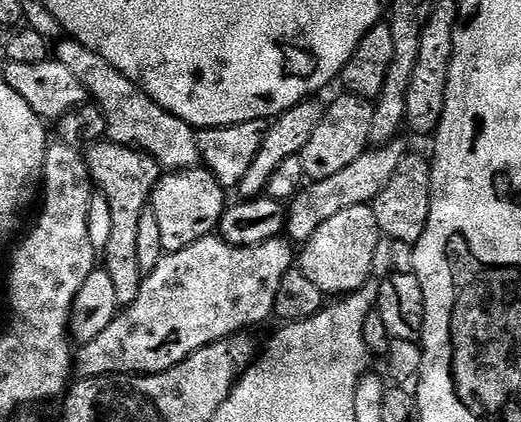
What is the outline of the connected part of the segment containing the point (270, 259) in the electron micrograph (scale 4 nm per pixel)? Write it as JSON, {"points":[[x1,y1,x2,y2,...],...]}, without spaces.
{"points":[[210,235,191,243,191,247,183,247,183,251,166,253,155,271,144,274,135,303,122,308,103,335,95,335,93,341,84,342,76,350,76,372,81,377,162,373,174,369,183,359,213,341,256,330,256,325,273,317,279,283,283,283,283,275,294,265,294,246,281,237,272,237,262,245,239,247,227,243,220,235]]}

